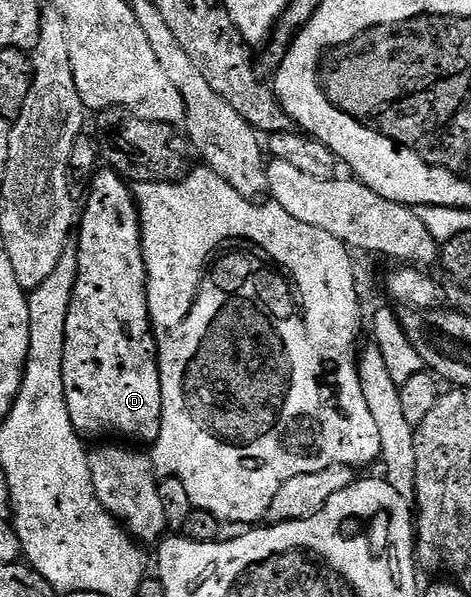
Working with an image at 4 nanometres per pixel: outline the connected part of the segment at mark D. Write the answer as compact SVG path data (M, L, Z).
M113 170L99 171L97 175L89 181L88 197L85 199L84 205L86 209L81 209L80 223L77 225L79 232L79 268L78 277L76 278L74 292L71 294L70 307L67 310L67 332L66 341L64 342L64 360L63 360L63 384L64 398L68 402L68 418L72 418L72 426L75 432L83 438L89 436L123 436L123 441L134 442L130 440L139 440L140 443L146 444L142 446L153 445L154 439L160 434L160 422L162 421L162 391L160 390L160 370L158 369L158 343L154 341L154 328L150 324L150 307L148 306L148 294L146 293L146 263L144 262L144 254L142 253L142 221L138 218L138 201L135 193L132 191L131 185L123 180L117 172Z

